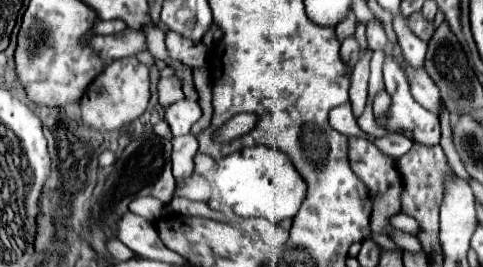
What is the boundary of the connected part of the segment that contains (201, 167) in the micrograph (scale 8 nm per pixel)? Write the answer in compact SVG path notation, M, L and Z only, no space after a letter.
M198 153L196 157L194 157L194 171L196 173L200 173L200 175L206 175L212 167L214 167L214 161L208 157L208 155L204 155L204 153Z

